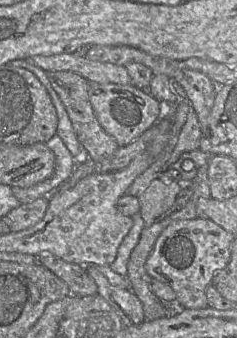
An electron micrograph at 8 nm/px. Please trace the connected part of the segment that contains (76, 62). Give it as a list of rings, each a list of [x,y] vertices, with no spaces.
[[[64,53],[57,55],[35,55],[27,58],[33,65],[47,71],[71,71],[90,83],[130,85],[132,79],[124,66],[91,61],[85,57]]]

